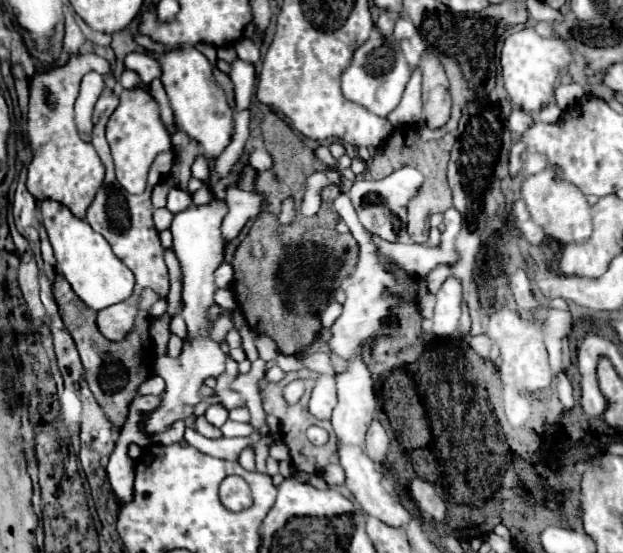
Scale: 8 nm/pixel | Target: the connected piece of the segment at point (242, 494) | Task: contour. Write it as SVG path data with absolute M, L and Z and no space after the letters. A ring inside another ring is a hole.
M230 475L220 485L220 499L230 511L242 511L252 505L248 483L242 477Z

